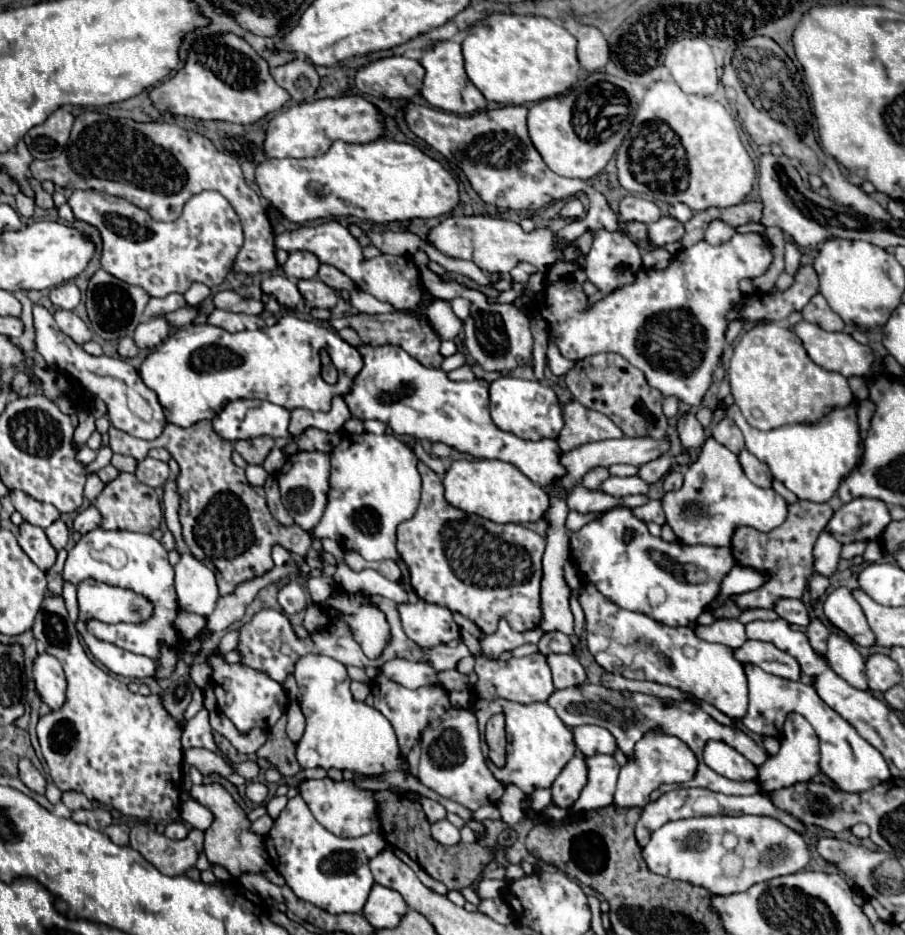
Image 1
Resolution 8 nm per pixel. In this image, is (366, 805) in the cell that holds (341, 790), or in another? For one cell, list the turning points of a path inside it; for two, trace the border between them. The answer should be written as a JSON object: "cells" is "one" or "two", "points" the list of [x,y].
{"cells":"one","points":[[354,807]]}

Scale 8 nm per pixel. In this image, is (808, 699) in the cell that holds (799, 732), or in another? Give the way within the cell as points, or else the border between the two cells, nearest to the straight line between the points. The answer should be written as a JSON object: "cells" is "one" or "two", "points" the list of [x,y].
{"cells":"two","points":[[780,739],[787,715],[792,712],[802,715],[809,722],[810,728],[818,736],[822,775]]}

